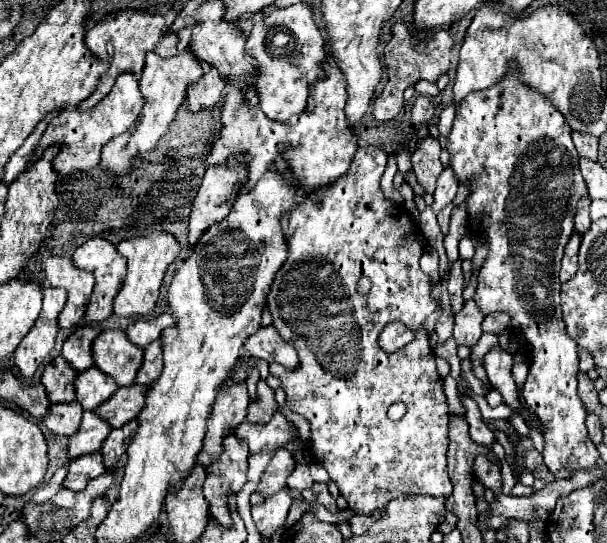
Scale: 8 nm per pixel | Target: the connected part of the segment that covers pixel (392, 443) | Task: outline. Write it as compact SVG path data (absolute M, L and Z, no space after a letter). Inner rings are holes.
M360 147L344 177L316 195L310 195L300 207L284 213L282 229L290 257L276 273L266 299L274 319L272 325L296 347L300 357L298 369L288 371L286 367L270 365L270 373L280 379L288 409L310 423L312 437L308 451L312 461L328 471L330 479L348 501L348 507L358 515L382 509L400 495L426 493L432 497L448 497L452 493L446 473L448 405L443 378L436 371L434 353L422 331L422 321L436 309L436 301L430 297L428 277L418 265L426 241L416 233L410 215L384 197L380 177L386 169L386 161L388 155L380 147ZM362 275L372 281L372 289L366 295L356 291L356 283ZM392 321L412 327L418 337L400 351L384 353L378 345L378 337ZM396 401L404 401L408 407L400 421L392 421L386 415L388 407Z

